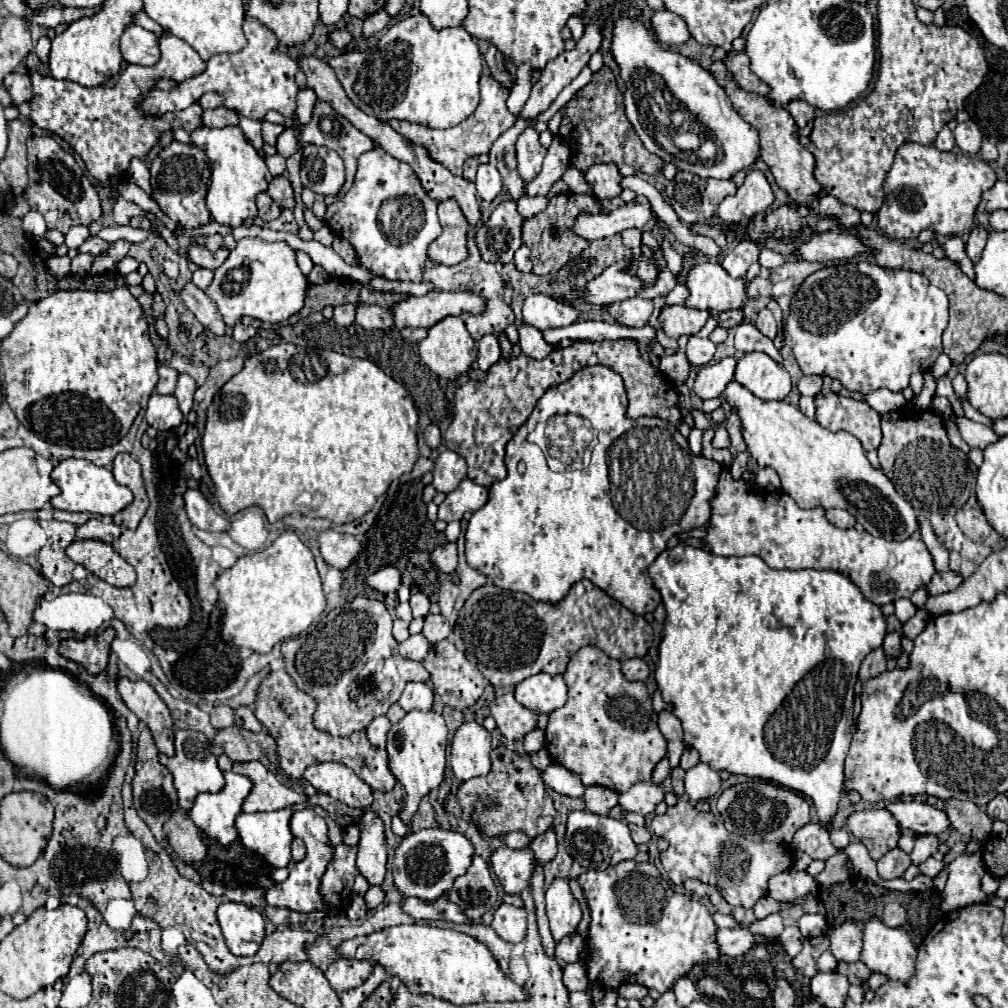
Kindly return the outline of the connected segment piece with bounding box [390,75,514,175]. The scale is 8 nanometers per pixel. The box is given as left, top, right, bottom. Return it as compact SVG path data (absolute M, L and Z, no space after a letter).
M482 75L480 77L480 103L476 111L468 119L464 119L460 125L448 127L448 129L428 129L424 125L412 125L408 121L390 121L390 125L398 133L404 133L404 137L412 137L412 141L420 141L420 145L428 149L434 161L440 161L452 173L462 175L462 165L468 157L478 157L482 153L488 153L492 143L506 129L514 125L514 115L506 107L506 97L508 97L508 89L504 85L500 85L492 75Z

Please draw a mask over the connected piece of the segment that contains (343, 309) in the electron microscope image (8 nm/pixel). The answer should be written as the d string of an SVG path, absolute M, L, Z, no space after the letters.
M346 303L334 309L334 321L342 327L348 327L354 323L354 315L356 315L356 305L354 303Z

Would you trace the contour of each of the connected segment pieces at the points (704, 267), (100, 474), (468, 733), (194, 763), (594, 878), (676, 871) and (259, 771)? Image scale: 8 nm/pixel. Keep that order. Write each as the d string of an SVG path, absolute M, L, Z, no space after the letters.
M696 263L686 275L690 297L688 307L720 313L740 309L746 301L746 279L732 279L720 263Z
M64 459L52 469L52 481L60 487L60 495L52 497L50 503L62 511L88 511L96 515L116 515L120 509L132 503L132 491L118 485L106 467L92 465L84 459Z
M476 721L462 723L452 739L452 771L458 781L480 777L490 769L490 733Z
M176 729L174 731L174 747L176 747L176 755L174 757L166 757L160 755L160 763L172 773L174 777L174 787L178 791L178 805L188 811L196 799L198 793L208 791L208 793L218 793L224 787L224 775L218 769L216 763L216 755L212 753L212 743L204 737L204 733L196 733L196 731L182 731Z
M628 859L614 867L608 867L606 871L586 871L578 877L578 883L584 889L592 915L586 935L586 949L582 953L582 963L592 985L616 991L620 985L638 983L664 993L696 963L718 959L716 941L712 941L716 925L706 905L692 899L690 895L672 891L672 885L656 875L656 869L650 861L636 863L634 859Z
M680 797L664 815L654 815L650 829L668 841L668 849L660 853L660 861L676 885L682 885L686 879L712 883L730 905L754 907L756 901L768 893L768 879L790 869L794 861L792 851L784 845L752 843L744 841L744 837L732 837L732 833L724 829L720 815L698 811L686 797Z
M244 761L232 765L234 773L246 775L252 781L252 791L244 799L242 811L278 811L296 803L304 803L306 795L284 787L260 761Z

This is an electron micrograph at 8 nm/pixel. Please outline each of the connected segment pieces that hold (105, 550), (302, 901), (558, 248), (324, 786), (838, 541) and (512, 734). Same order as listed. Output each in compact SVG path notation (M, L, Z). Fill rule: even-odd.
M96 539L74 541L66 547L66 555L74 563L82 563L92 575L104 579L114 587L132 587L136 583L136 571L128 565L112 545Z
M302 809L302 811L294 811L290 817L290 831L294 837L302 839L306 845L306 857L302 861L292 861L288 863L288 879L280 885L272 885L266 891L266 901L268 905L274 907L286 907L292 911L302 911L302 913L310 913L314 909L322 907L320 901L320 893L318 893L318 885L320 885L320 877L328 865L328 861L332 859L334 849L328 843L328 827L324 823L324 819L320 815L316 815L312 809Z
M564 193L564 195L556 195L554 199L550 199L548 207L538 213L536 217L524 221L524 227L522 227L522 243L532 251L532 263L534 263L534 269L532 273L536 275L552 275L556 271L560 271L572 257L580 255L590 243L576 235L572 231L572 225L574 225L574 219L582 213L598 213L598 205L592 197L586 197L586 195L576 195L576 193Z
M318 763L304 771L304 779L318 791L342 801L350 807L366 809L372 803L372 789L342 763Z
M728 467L722 469L720 481L716 487L714 497L710 499L712 515L708 521L708 529L704 535L704 549L714 555L758 555L764 559L766 565L774 569L826 569L826 571L838 571L846 575L860 591L862 595L872 601L874 605L886 605L894 603L902 597L912 597L912 593L920 587L924 587L932 575L936 573L932 555L928 553L922 539L910 537L904 541L886 541L882 537L874 537L870 533L858 533L856 529L838 529L834 527L822 507L814 509L800 509L792 497L784 491L762 491L752 489L746 479L732 479Z
M506 693L494 699L490 705L490 715L496 719L500 733L508 741L524 739L526 733L536 729L538 715L514 699L514 693Z

